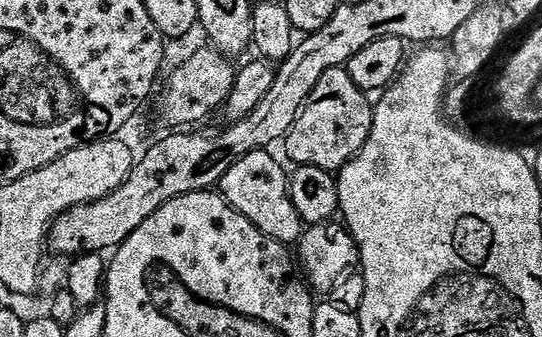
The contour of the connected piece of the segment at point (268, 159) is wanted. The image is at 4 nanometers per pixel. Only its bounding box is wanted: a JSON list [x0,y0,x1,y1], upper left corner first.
[218,149,306,244]

